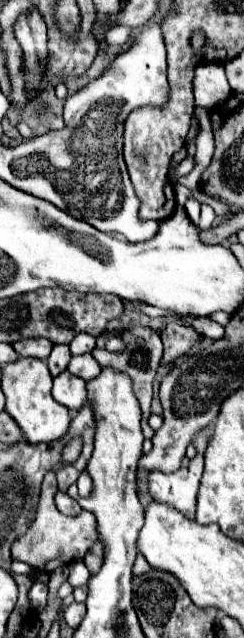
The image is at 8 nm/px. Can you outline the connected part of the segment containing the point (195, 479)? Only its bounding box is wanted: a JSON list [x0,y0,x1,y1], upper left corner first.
[147,429,211,519]

